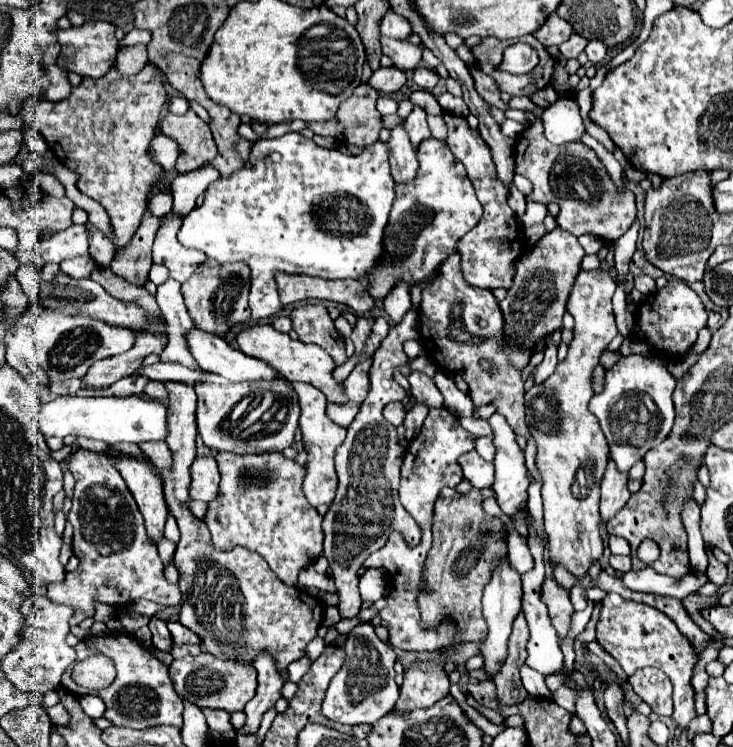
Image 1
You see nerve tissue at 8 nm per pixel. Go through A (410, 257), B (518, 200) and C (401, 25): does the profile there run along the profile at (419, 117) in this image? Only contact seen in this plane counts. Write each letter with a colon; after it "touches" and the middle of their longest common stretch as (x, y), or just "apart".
A: touches (422, 141)
B: apart
C: apart

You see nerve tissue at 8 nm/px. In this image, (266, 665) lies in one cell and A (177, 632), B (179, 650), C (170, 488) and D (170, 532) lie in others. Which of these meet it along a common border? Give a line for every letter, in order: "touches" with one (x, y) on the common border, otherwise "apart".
A: apart
B: apart
C: touches (272, 658)
D: apart

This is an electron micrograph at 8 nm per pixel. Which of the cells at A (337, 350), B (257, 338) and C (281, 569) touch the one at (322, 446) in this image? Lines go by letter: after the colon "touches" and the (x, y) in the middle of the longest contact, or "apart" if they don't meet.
A: apart
B: touches (314, 386)
C: touches (303, 490)

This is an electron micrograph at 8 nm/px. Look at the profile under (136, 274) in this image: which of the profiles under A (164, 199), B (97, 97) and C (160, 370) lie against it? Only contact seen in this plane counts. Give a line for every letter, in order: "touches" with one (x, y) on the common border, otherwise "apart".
A: touches (153, 214)
B: touches (135, 232)
C: apart

